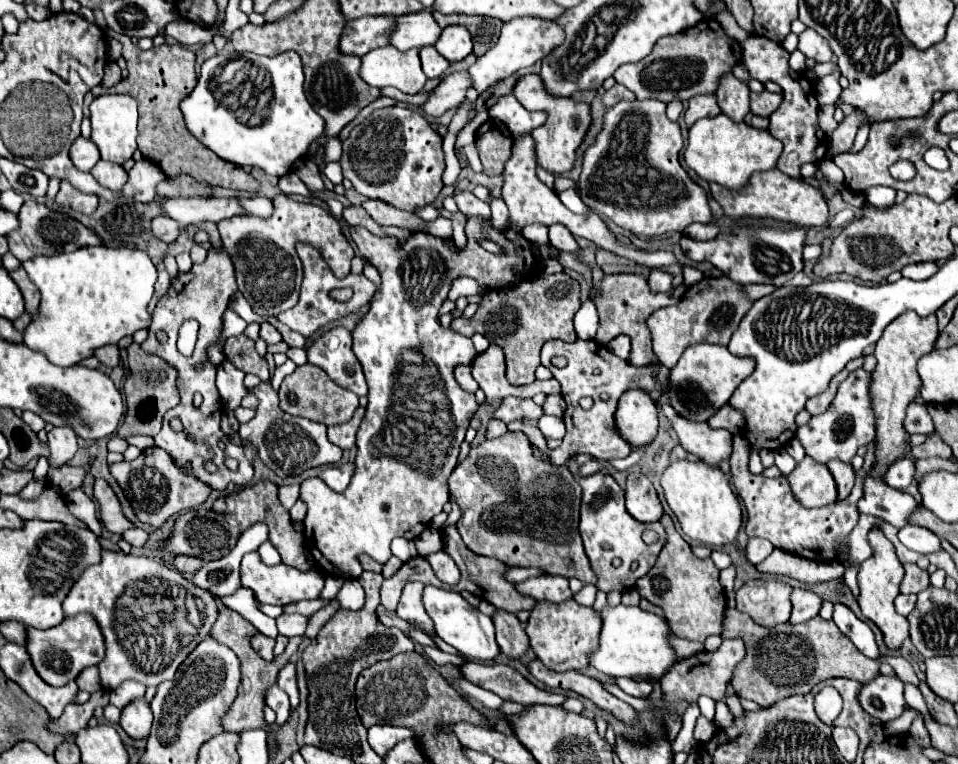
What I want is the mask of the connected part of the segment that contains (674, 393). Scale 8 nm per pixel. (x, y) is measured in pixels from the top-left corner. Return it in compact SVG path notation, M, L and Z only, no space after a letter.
M699 344L689 346L677 366L671 370L669 378L669 400L671 406L685 418L703 422L711 418L725 402L729 402L735 388L753 372L755 360L753 358L737 358L733 356L727 346L717 344Z

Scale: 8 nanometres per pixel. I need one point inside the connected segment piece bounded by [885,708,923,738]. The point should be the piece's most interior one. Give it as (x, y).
(901, 725)

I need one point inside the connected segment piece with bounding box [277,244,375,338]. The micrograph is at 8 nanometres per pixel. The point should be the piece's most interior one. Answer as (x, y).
(315, 309)

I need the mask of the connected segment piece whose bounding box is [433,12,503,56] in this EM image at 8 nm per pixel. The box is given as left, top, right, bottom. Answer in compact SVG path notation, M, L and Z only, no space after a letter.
M433 12L435 20L445 26L449 24L463 24L469 28L471 36L473 36L473 54L481 56L485 54L489 48L493 48L499 40L499 32L501 32L501 26L503 22L497 20L497 18L487 18L487 16L467 16L467 14L439 14L439 12Z

